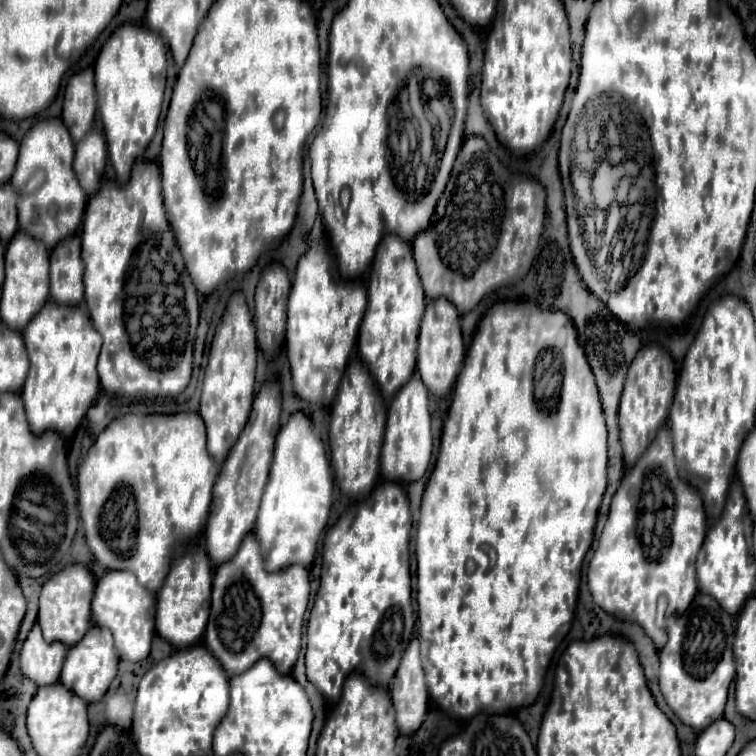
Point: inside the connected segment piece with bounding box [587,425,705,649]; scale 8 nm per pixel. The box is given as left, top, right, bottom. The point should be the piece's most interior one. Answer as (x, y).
(656, 525)

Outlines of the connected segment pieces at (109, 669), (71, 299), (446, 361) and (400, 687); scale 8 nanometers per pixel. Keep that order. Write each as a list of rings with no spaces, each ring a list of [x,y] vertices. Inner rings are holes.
[[[91,625],[89,633],[85,633],[85,637],[67,651],[65,669],[61,671],[61,683],[79,697],[83,697],[87,703],[99,701],[107,693],[117,673],[117,663],[119,657],[117,653],[113,653],[113,635],[107,629],[97,629],[97,625]]]
[[[69,235],[51,251],[51,299],[55,303],[79,305],[83,301],[81,235]]]
[[[439,297],[437,301],[427,301],[425,313],[421,319],[421,329],[419,329],[419,347],[417,347],[417,369],[431,393],[437,397],[445,395],[459,373],[459,367],[465,357],[465,347],[461,339],[461,327],[459,327],[459,313],[445,301],[445,297]]]
[[[413,637],[401,657],[399,669],[391,681],[391,697],[401,733],[413,733],[423,723],[429,707],[429,693],[419,657],[419,639]]]

